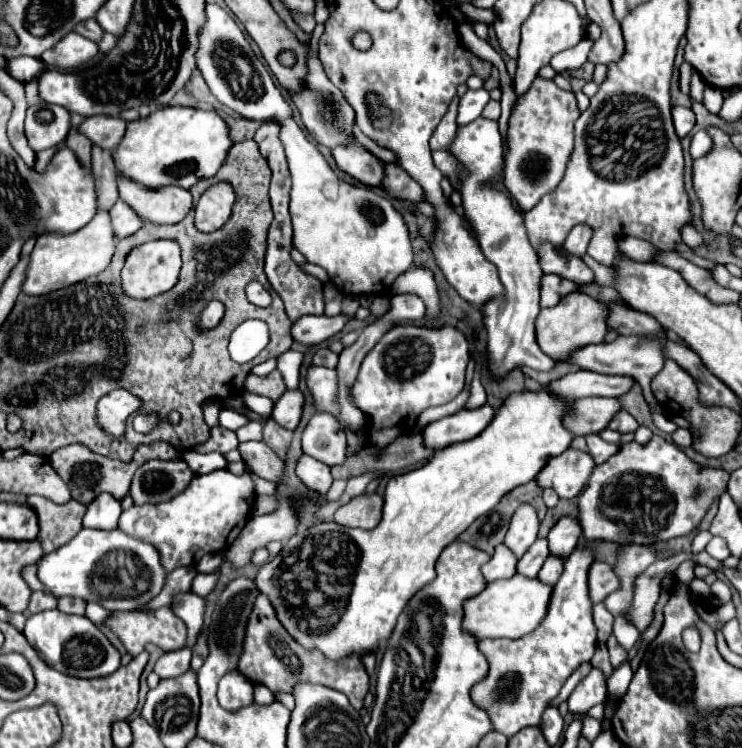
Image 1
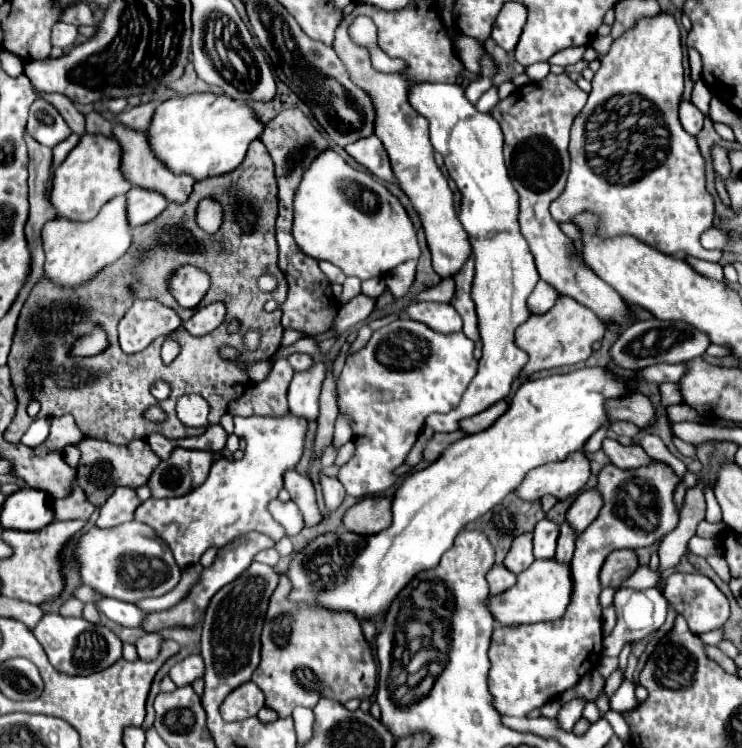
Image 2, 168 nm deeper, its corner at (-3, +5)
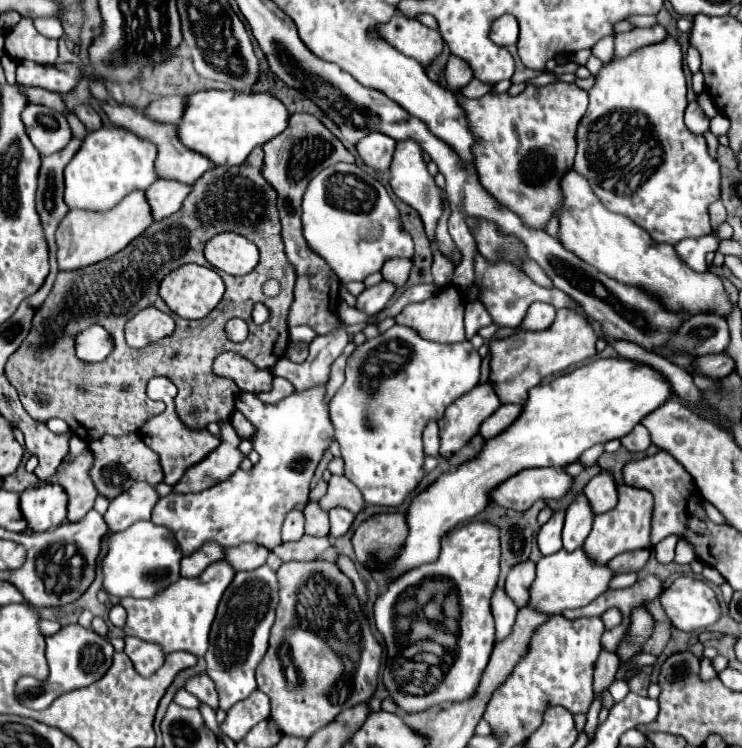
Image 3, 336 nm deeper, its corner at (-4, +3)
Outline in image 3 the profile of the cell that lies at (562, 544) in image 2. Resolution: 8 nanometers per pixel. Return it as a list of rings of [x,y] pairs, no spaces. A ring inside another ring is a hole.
[[[579,493],[575,501],[567,507],[565,527],[563,527],[563,549],[573,551],[581,547],[587,535],[591,533],[593,519],[595,519],[595,513],[589,505],[589,499],[583,493]]]

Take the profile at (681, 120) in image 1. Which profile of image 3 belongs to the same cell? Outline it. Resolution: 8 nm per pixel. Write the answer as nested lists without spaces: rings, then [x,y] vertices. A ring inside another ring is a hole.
[[[695,101],[689,103],[689,107],[685,111],[685,125],[693,133],[699,133],[699,135],[703,135],[709,129],[709,117],[703,113],[703,109]]]

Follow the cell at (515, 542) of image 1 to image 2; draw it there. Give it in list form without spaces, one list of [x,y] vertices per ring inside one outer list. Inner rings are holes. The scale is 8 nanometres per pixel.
[[[524,531],[524,535],[518,535],[514,541],[512,541],[512,547],[504,559],[504,565],[512,571],[512,573],[520,573],[524,571],[526,567],[530,567],[534,561],[534,555],[532,555],[532,533],[530,531]]]

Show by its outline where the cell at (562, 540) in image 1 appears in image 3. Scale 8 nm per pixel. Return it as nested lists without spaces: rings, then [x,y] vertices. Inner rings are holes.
[[[601,471],[599,475],[595,475],[587,483],[583,493],[591,501],[591,507],[593,507],[595,515],[607,513],[617,505],[617,497],[615,497],[617,495],[617,485],[615,485],[615,479],[609,471]]]

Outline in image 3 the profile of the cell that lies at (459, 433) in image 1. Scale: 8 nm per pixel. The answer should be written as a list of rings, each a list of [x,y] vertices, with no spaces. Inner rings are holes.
[[[501,405],[483,425],[481,425],[481,435],[485,439],[497,437],[499,433],[503,433],[523,411],[523,405]]]

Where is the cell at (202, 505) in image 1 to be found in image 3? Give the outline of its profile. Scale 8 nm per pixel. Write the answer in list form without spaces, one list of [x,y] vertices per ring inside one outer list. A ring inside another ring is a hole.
[[[317,385],[301,393],[295,391],[273,405],[263,403],[255,393],[241,393],[235,409],[257,425],[253,447],[261,461],[251,471],[239,469],[227,481],[221,481],[211,489],[161,497],[153,509],[151,521],[169,527],[175,533],[183,555],[191,555],[205,541],[217,541],[223,547],[251,541],[273,551],[273,547],[281,543],[281,525],[285,515],[299,503],[307,503],[313,473],[335,439],[325,393],[327,385]]]

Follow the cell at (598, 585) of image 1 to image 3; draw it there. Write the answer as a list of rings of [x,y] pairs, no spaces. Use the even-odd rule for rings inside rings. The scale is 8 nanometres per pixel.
[[[637,549],[637,551],[627,551],[627,553],[621,553],[617,557],[613,557],[609,561],[609,567],[617,573],[629,573],[629,571],[641,571],[643,565],[647,563],[649,559],[649,549]]]

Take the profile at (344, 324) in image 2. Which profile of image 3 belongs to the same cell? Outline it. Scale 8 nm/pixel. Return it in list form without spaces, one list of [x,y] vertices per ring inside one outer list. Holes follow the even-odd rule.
[[[381,281],[373,287],[367,287],[359,297],[357,297],[357,309],[369,315],[379,313],[381,309],[387,307],[387,303],[391,301],[391,297],[395,295],[397,287],[389,281]]]

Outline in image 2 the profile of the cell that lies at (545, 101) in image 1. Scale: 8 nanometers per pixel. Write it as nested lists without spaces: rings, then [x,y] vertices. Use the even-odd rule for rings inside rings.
[[[548,73],[540,83],[528,83],[508,95],[502,103],[492,109],[492,117],[500,123],[504,133],[504,159],[514,189],[520,195],[520,229],[526,237],[534,255],[540,277],[552,283],[560,295],[570,295],[584,307],[592,309],[600,321],[610,321],[620,327],[632,325],[636,313],[618,295],[616,289],[608,287],[576,253],[572,239],[568,239],[558,223],[550,217],[548,205],[568,179],[570,157],[568,139],[574,117],[586,103],[586,93],[568,77]]]

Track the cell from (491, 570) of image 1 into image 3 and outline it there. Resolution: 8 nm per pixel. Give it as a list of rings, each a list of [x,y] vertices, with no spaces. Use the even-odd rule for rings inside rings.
[[[495,589],[495,595],[491,599],[491,611],[495,617],[495,641],[501,641],[505,637],[509,637],[515,615],[517,615],[517,607],[515,603],[507,597],[505,589]]]

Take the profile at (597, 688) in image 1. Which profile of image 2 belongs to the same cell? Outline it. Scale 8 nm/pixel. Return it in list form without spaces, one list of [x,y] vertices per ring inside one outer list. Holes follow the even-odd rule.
[[[574,699],[574,701],[568,701],[562,705],[560,713],[558,713],[558,721],[560,721],[560,727],[566,729],[566,731],[572,731],[574,723],[582,717],[582,709],[586,705],[586,699]]]

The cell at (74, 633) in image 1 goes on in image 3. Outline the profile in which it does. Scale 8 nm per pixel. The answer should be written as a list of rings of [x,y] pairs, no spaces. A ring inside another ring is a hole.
[[[65,625],[59,633],[47,637],[47,663],[51,669],[47,681],[51,681],[55,687],[59,685],[63,693],[87,687],[105,675],[105,671],[111,667],[113,653],[115,651],[105,637],[99,637],[81,625]]]

